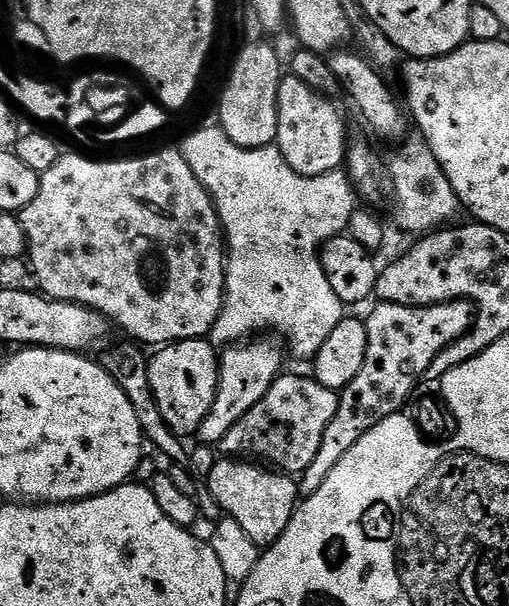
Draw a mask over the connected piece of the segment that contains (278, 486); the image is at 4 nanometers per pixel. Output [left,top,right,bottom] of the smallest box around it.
[206,459,300,549]

